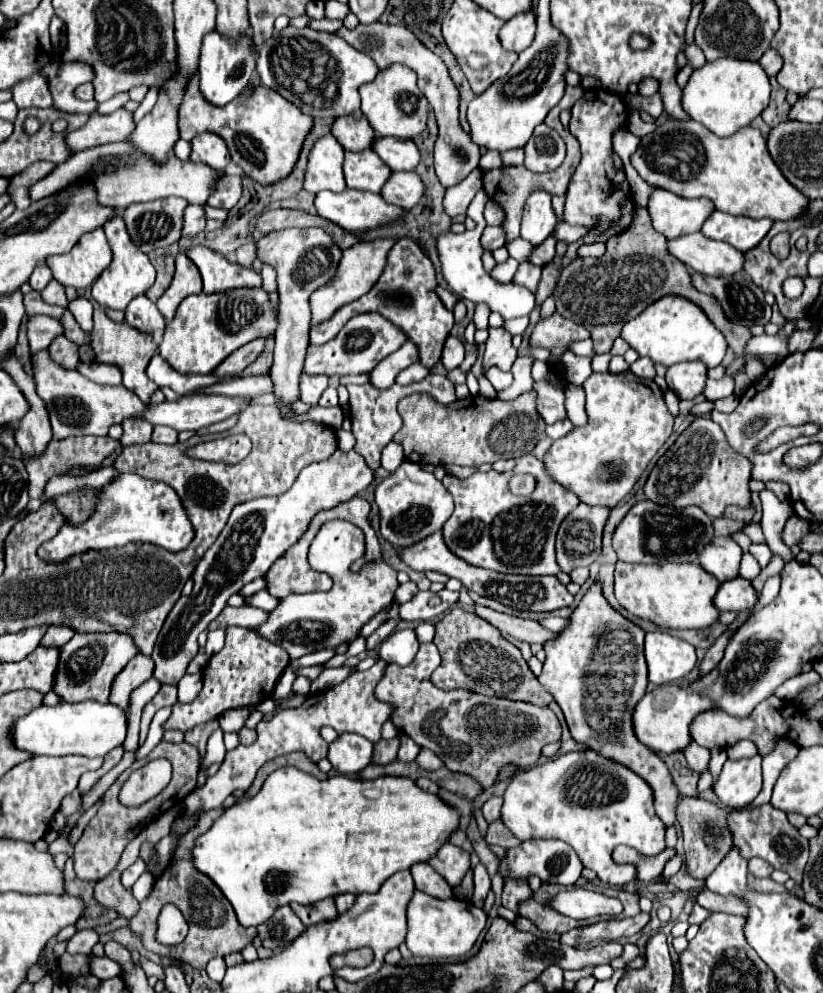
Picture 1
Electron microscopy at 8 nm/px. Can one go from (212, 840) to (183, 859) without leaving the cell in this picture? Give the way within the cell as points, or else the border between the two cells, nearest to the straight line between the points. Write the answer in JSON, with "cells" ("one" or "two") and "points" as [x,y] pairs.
{"cells":"two","points":[[226,809],[211,825],[211,828],[196,840],[193,847],[194,866],[202,874],[209,876],[226,897]]}

